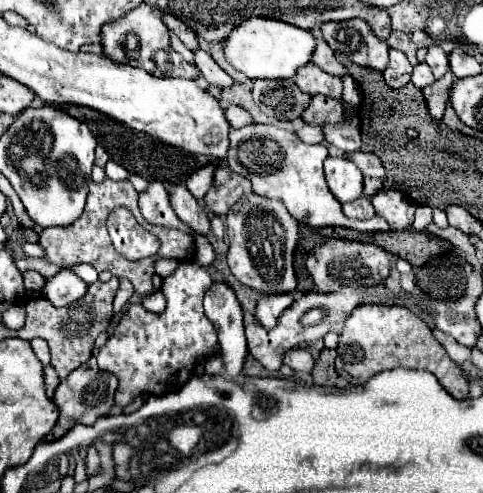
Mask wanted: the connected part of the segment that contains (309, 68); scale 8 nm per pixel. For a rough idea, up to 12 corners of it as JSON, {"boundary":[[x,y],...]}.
{"boundary":[[314,64],[300,66],[294,82],[310,96],[342,96],[342,80]]}

